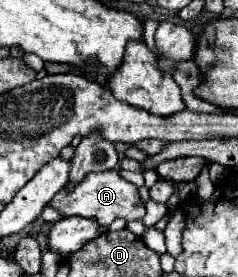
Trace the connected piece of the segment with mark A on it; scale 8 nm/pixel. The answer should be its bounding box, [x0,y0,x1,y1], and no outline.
[49,170,145,228]

